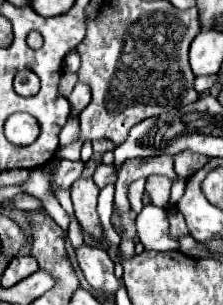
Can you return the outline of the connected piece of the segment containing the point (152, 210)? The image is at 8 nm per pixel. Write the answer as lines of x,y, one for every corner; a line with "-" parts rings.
147,204
143,208
143,230
137,230
139,238
143,238
145,250
177,250
179,242
169,238
169,224
163,208

